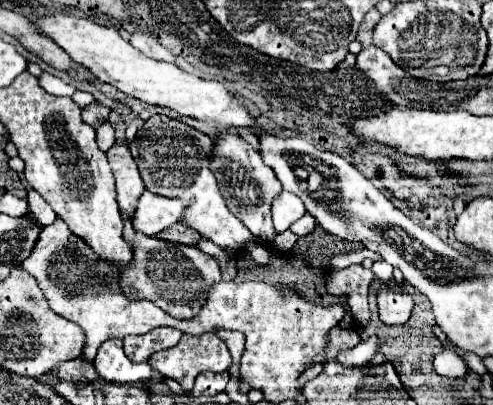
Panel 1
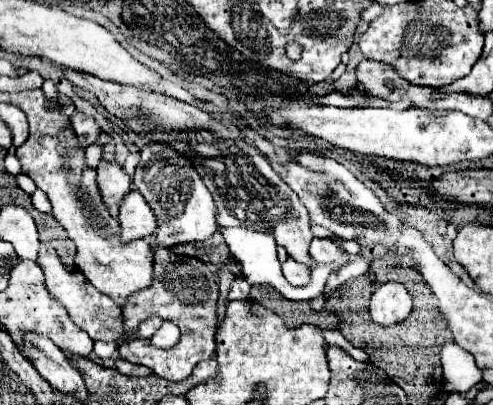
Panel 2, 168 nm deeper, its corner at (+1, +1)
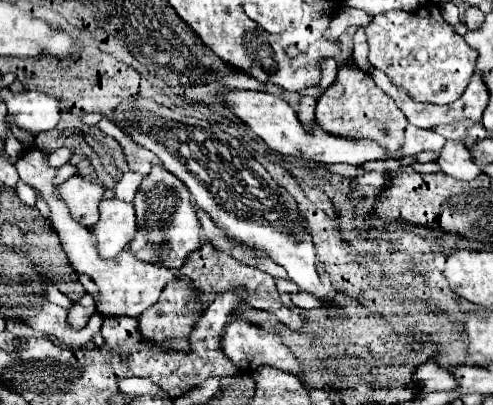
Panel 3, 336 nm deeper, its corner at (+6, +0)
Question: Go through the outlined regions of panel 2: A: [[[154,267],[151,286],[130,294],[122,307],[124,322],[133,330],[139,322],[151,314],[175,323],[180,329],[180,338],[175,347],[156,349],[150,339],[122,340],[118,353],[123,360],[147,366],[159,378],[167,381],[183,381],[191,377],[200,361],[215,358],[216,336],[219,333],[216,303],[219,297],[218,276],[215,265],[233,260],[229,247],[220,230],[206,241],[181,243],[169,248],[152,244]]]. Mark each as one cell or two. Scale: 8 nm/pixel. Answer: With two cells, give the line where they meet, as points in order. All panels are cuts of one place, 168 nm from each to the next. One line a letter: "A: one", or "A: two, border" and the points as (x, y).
A: two, border (168, 248), (177, 254), (199, 258), (203, 261), (209, 261), (214, 265)

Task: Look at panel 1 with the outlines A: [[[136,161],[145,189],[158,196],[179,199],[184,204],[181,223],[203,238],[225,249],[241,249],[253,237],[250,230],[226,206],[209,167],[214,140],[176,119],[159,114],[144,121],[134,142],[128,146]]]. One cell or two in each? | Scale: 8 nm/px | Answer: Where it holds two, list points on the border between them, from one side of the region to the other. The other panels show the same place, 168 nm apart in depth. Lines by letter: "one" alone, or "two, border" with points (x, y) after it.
A: one

